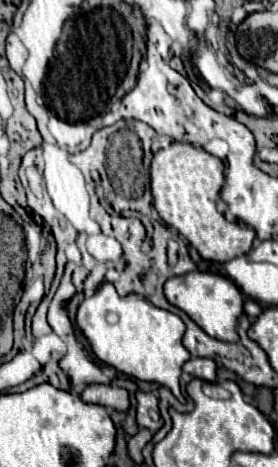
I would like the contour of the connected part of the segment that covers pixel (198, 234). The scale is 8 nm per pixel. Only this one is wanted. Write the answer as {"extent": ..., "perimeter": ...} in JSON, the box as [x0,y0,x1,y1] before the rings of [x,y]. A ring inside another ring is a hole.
{"extent":[151,141,255,263],"perimeter":[[[173,141],[169,147],[159,149],[151,161],[151,193],[153,205],[165,225],[177,229],[203,259],[225,263],[241,257],[251,249],[255,231],[239,223],[229,223],[215,207],[215,199],[223,185],[223,161],[191,143]]]}

